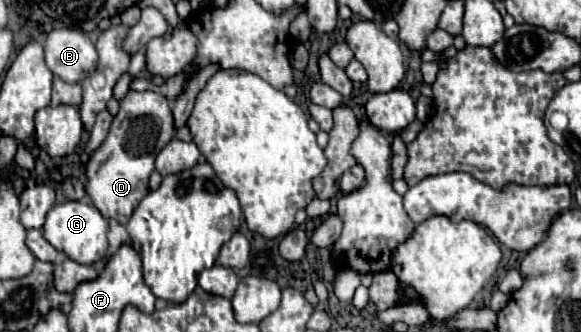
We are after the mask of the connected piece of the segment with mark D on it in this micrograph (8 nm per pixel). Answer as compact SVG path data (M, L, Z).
M153 90L145 92L127 92L127 96L119 102L119 114L115 116L107 140L93 152L87 162L87 184L85 190L93 200L95 208L105 216L121 222L123 226L129 222L133 210L141 202L141 198L149 192L147 180L155 170L155 156L169 144L173 138L173 114L169 108L169 100Z

